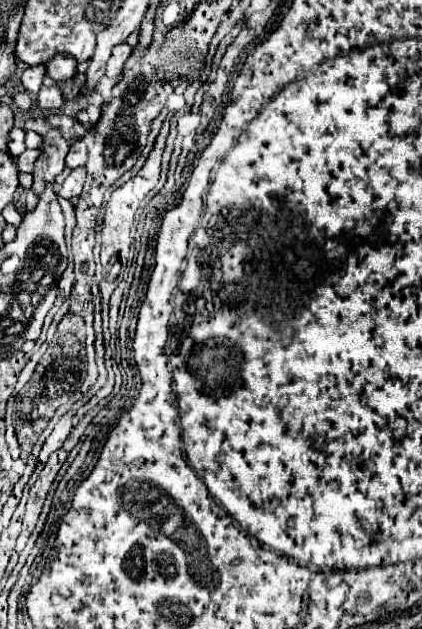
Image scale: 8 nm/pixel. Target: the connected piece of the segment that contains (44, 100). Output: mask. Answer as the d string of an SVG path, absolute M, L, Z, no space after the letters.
M44 77L42 89L40 89L36 101L38 101L38 105L42 109L60 109L66 103L66 99L64 99L62 91L58 89L56 81L54 79L48 79L48 77Z

